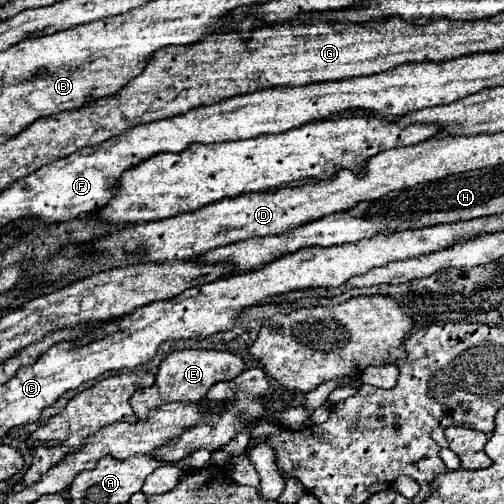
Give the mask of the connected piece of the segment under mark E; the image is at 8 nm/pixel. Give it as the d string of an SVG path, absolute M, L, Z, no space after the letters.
M178 350L168 354L156 372L156 382L148 388L136 390L130 398L132 410L136 412L138 420L144 422L148 412L160 408L170 402L198 402L208 394L208 390L220 380L234 380L244 370L244 362L240 356L232 352L218 352L218 350Z

